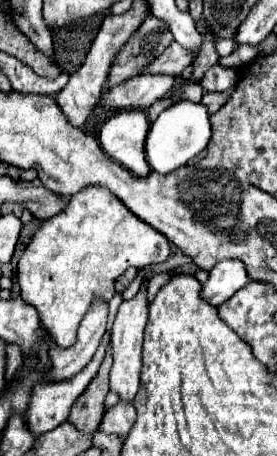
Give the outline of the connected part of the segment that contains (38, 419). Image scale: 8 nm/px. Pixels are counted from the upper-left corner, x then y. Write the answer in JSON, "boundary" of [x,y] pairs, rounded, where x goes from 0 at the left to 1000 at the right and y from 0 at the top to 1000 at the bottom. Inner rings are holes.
{"boundary":[[[383,724],[383,732],[375,732],[375,741],[368,741],[368,750],[361,750],[361,759],[354,759],[354,768],[347,768],[347,776],[339,776],[339,785],[332,785],[267,829],[253,829],[253,833],[238,833],[238,838],[209,838],[209,842],[130,842],[130,846],[123,846],[123,855],[116,855],[116,877],[108,877],[108,895],[101,895],[101,904],[94,904],[94,925],[108,930],[108,943],[116,943],[130,956],[209,939],[209,930],[224,930],[224,925],[245,921],[260,886],[267,886],[267,882],[282,877],[282,868],[318,851],[325,833],[354,820],[354,807],[361,807],[361,798],[368,798],[368,785],[383,781],[383,759],[390,759],[390,750],[397,750],[397,724]]]}

